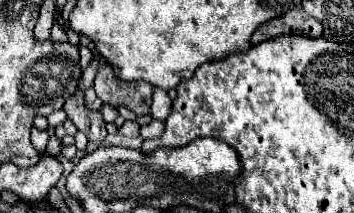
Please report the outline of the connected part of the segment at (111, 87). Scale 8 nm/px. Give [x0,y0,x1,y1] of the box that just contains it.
[93,63,153,115]

